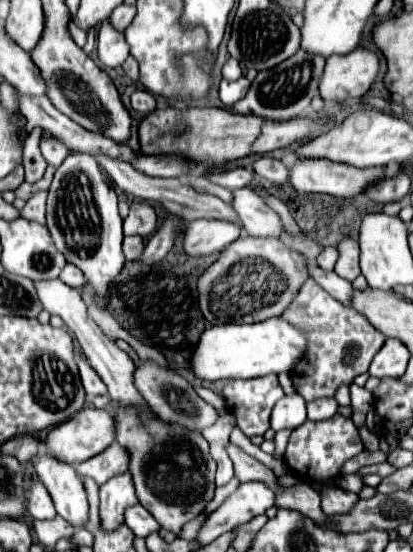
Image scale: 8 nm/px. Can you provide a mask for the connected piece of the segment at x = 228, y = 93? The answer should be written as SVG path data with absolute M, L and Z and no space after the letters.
M241 76L239 80L221 80L221 84L219 84L219 96L221 96L221 102L225 104L225 106L233 106L237 100L241 100L241 96L245 96L245 92L249 90L249 80L245 78L245 76Z

